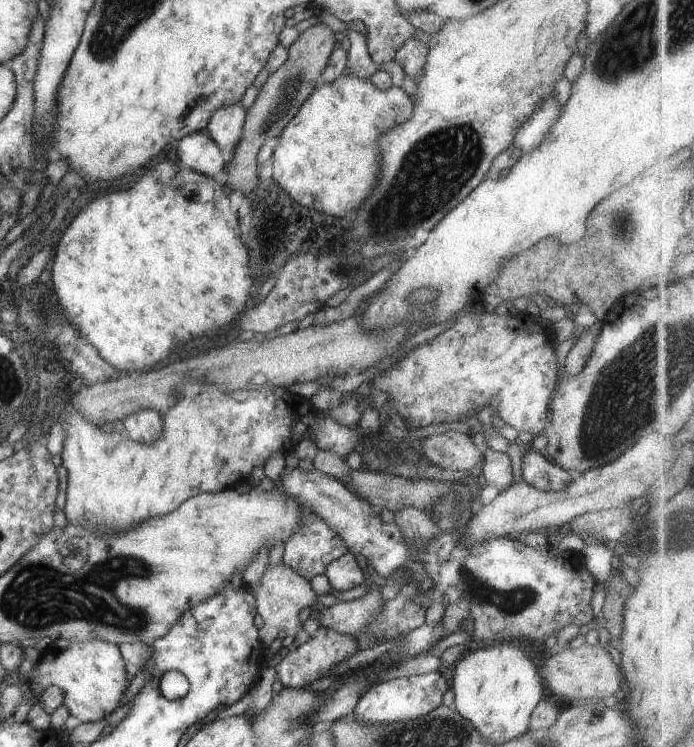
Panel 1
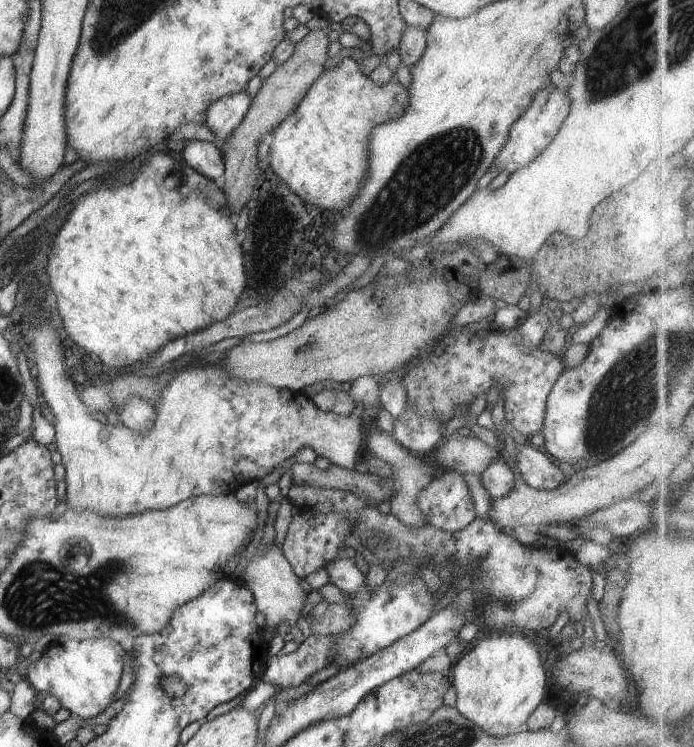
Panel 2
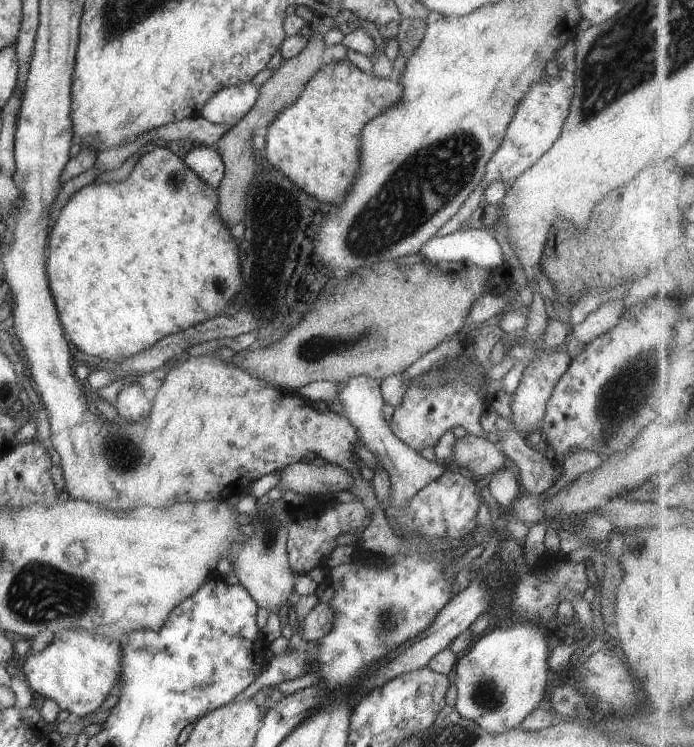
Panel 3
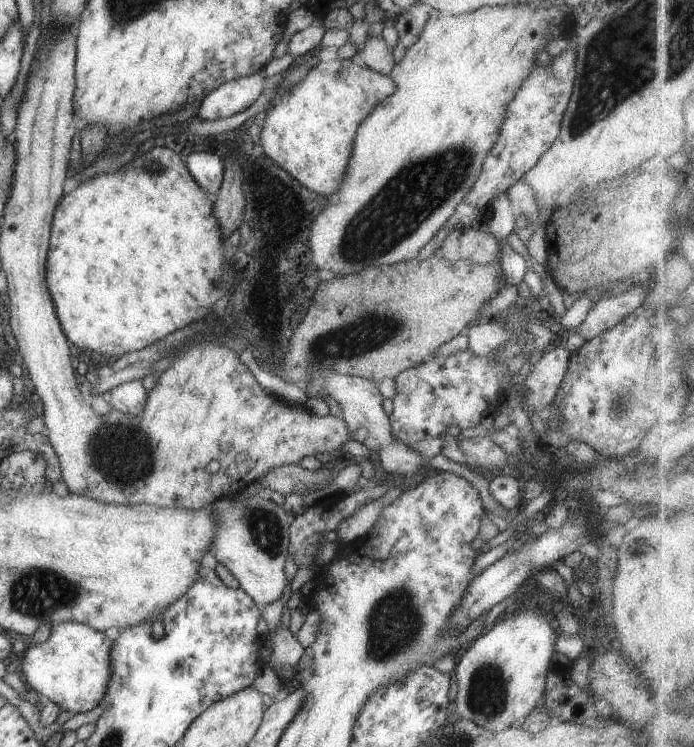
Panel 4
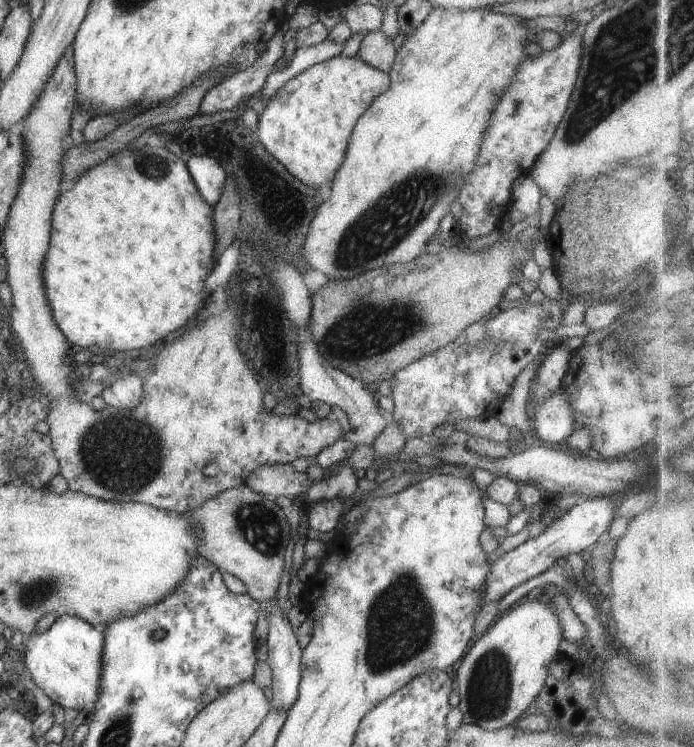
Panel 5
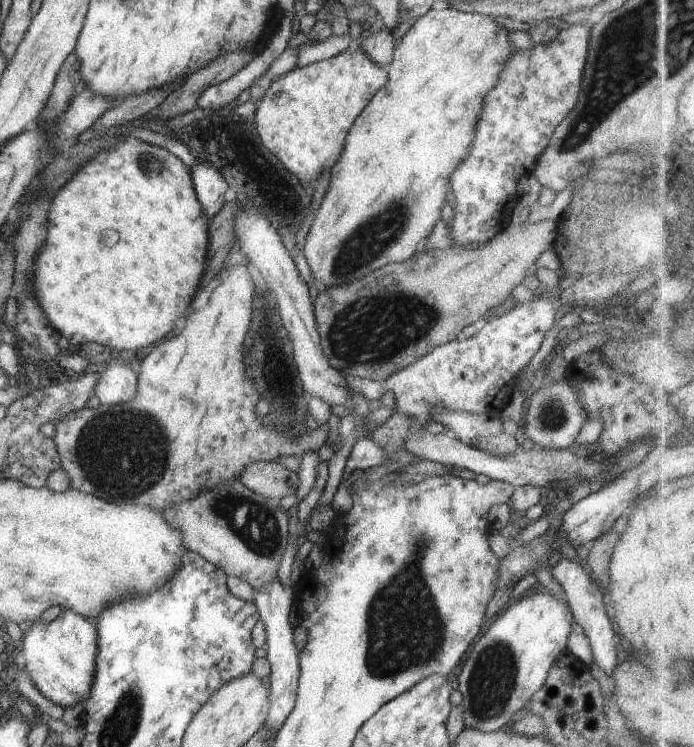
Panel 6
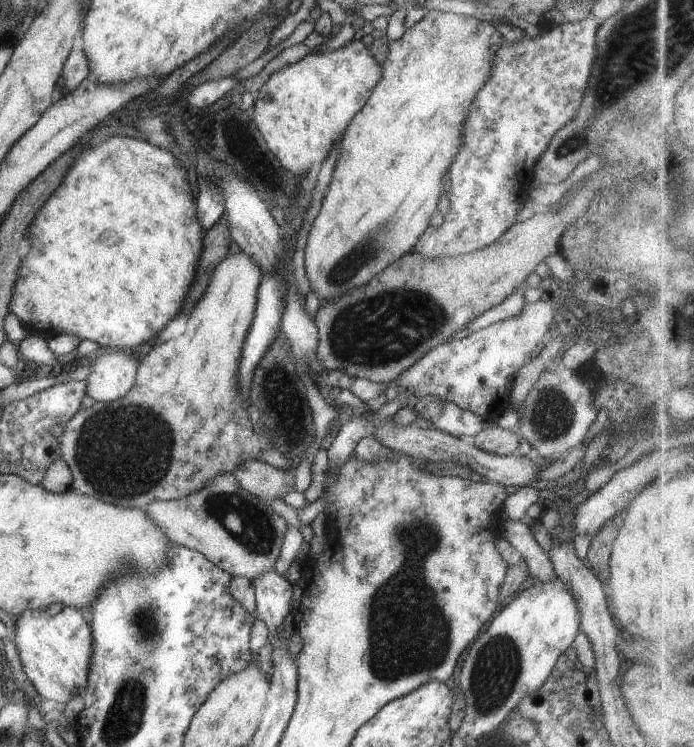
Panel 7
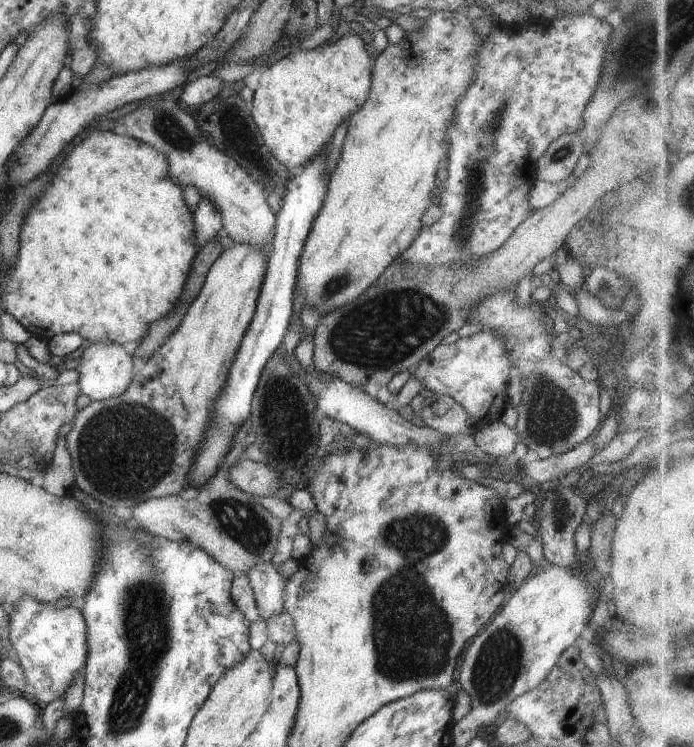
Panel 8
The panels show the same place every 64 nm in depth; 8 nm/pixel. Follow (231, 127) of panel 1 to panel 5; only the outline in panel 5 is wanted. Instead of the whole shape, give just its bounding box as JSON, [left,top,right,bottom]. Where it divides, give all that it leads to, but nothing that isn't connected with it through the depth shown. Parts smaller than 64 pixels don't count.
[199,20,288,115]

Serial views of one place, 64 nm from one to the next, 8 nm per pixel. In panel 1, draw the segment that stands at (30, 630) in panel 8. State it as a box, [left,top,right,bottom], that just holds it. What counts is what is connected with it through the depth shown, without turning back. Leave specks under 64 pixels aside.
[28,640,130,723]

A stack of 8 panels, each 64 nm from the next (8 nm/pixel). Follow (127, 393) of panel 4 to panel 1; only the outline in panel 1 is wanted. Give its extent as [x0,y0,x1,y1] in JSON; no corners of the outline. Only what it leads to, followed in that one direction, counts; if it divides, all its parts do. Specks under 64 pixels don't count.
[122,408,163,443]

